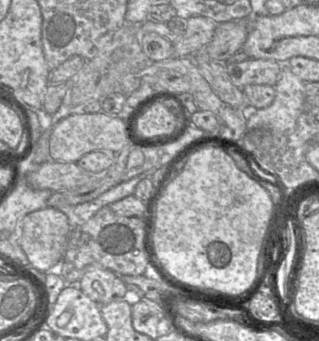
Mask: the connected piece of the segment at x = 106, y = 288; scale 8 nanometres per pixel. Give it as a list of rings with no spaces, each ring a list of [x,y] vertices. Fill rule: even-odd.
[[[86,268],[79,280],[79,288],[99,305],[123,300],[128,288],[120,276],[124,275],[105,268]]]

